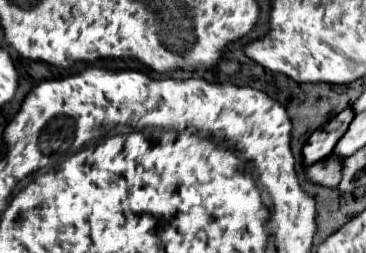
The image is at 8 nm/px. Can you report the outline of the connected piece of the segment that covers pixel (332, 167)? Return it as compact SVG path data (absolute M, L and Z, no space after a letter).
M333 155L321 159L305 171L305 179L313 185L335 189L341 181L341 161L343 159L337 159Z

